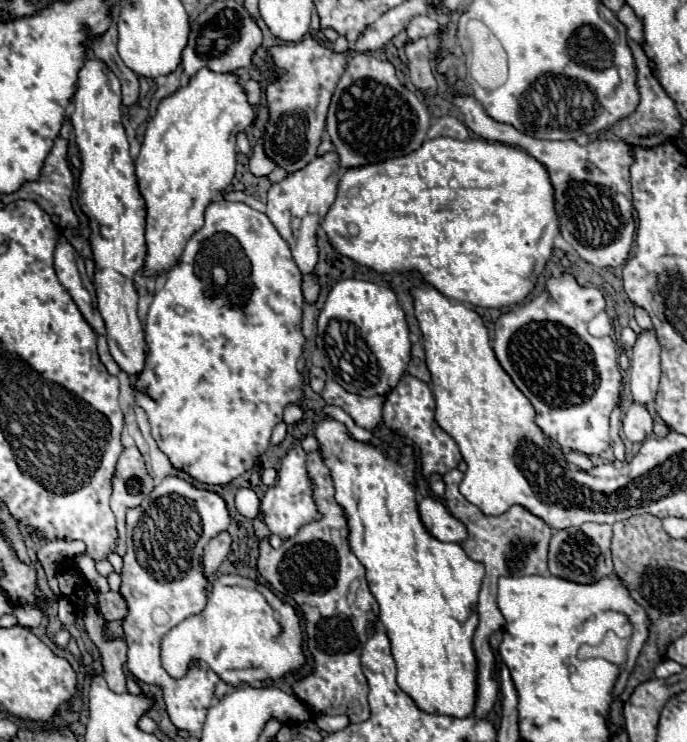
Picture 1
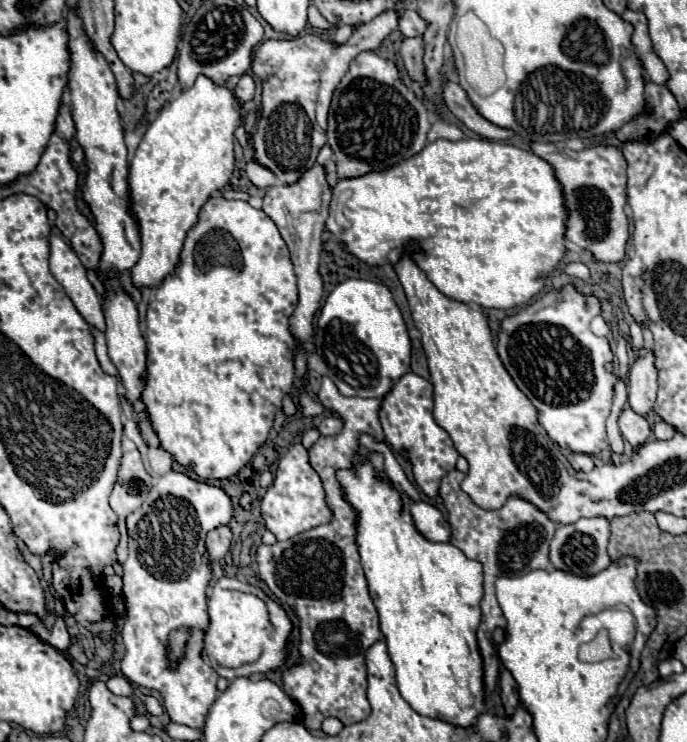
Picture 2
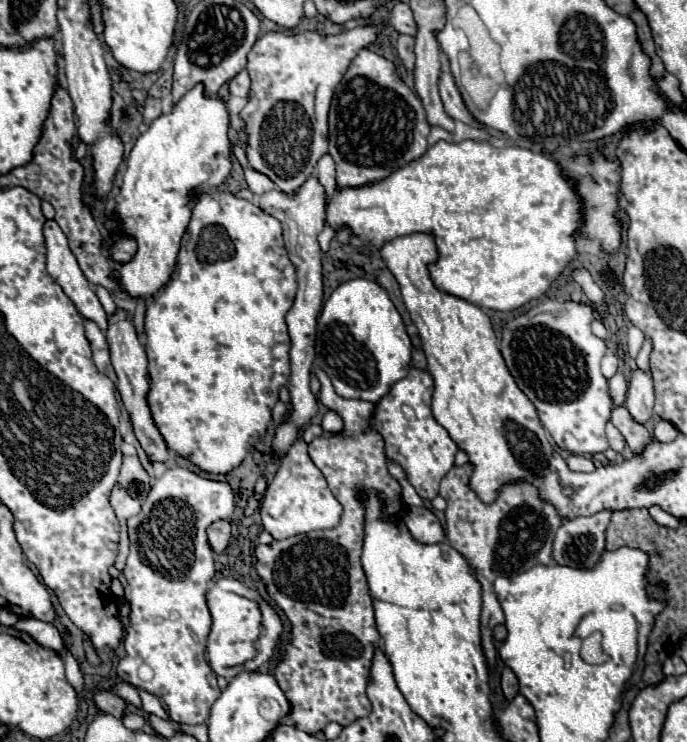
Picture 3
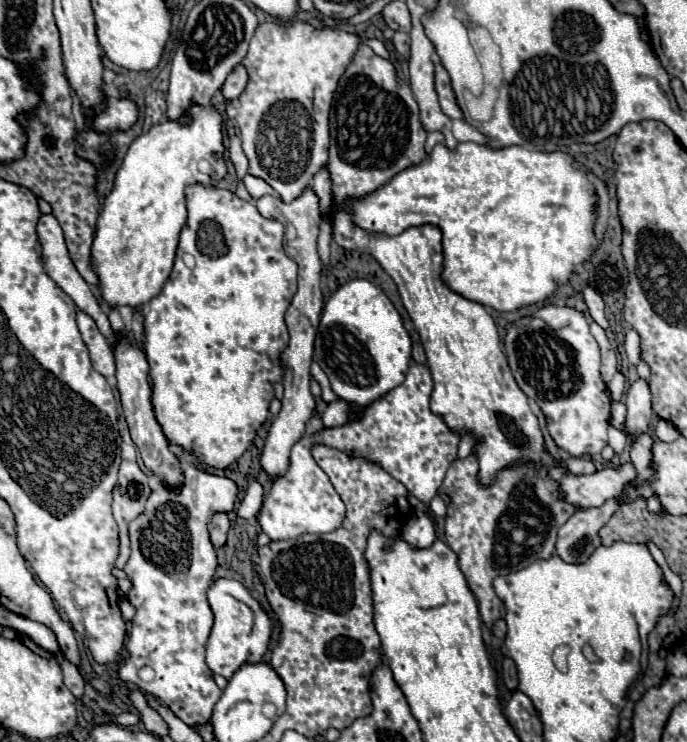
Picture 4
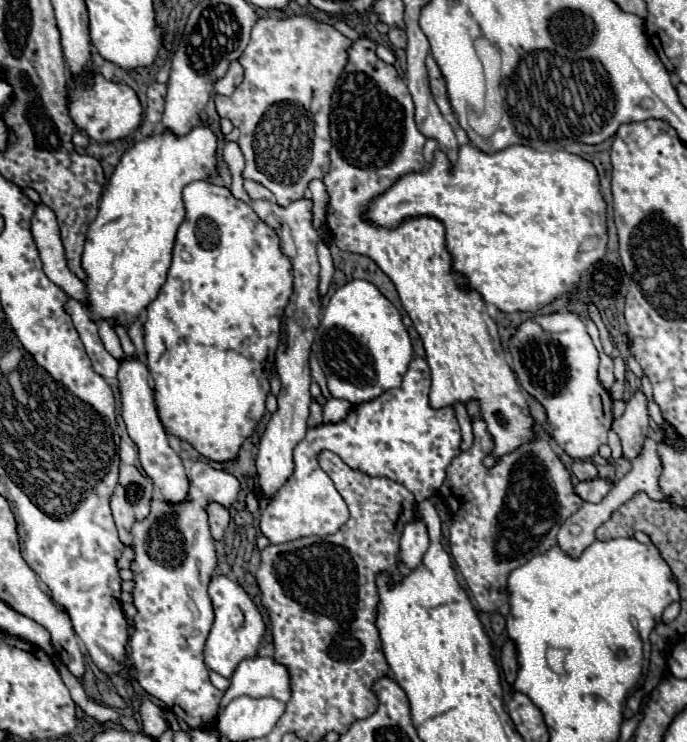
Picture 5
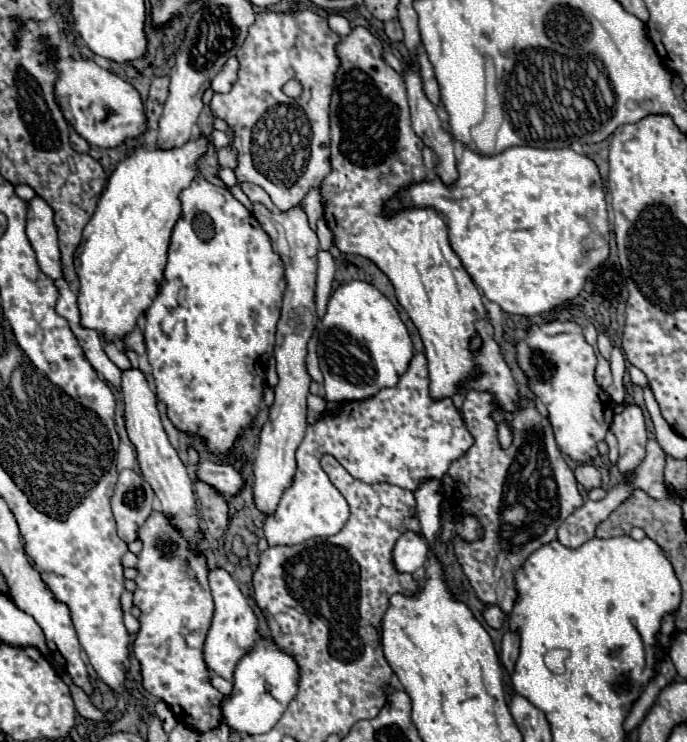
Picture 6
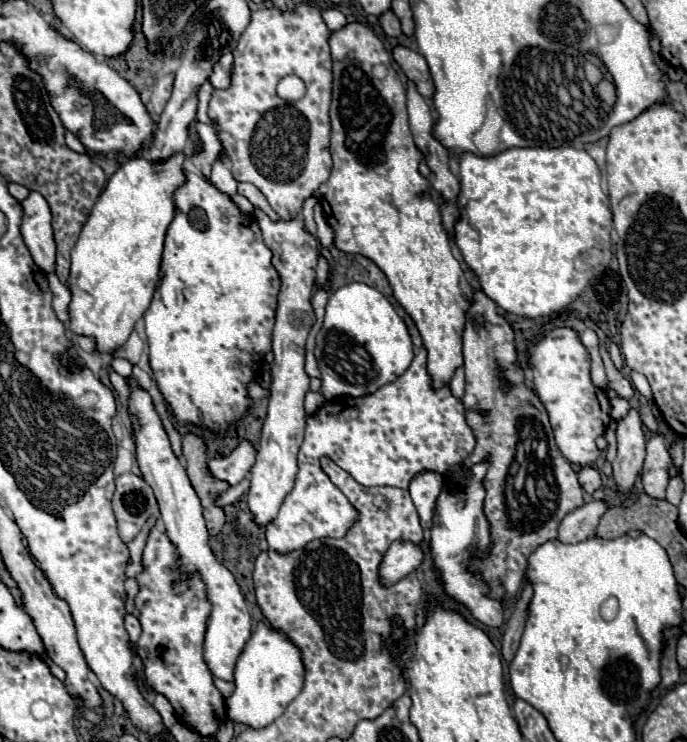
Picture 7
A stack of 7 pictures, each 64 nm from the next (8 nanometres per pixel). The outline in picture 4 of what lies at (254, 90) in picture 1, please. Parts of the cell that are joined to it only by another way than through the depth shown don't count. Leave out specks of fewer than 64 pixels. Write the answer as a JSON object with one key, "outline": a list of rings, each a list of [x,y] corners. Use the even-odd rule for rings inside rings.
{"outline":[[[238,64],[238,66],[234,66],[234,70],[228,74],[228,78],[226,78],[226,82],[222,84],[220,92],[224,94],[224,98],[232,100],[232,98],[240,96],[240,92],[244,90],[244,84],[246,84],[246,82],[248,82],[246,68],[244,68],[242,64]]]}

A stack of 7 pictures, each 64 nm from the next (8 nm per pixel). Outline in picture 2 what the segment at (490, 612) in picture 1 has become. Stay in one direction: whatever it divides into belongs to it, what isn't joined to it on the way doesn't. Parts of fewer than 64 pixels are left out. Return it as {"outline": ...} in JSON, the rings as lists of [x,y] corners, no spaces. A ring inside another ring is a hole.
{"outline":[[[452,470],[444,476],[440,484],[440,496],[444,500],[444,506],[448,510],[448,522],[452,528],[450,542],[460,548],[470,560],[478,560],[482,564],[484,572],[484,598],[482,598],[482,622],[478,628],[478,646],[484,660],[484,680],[486,690],[490,692],[496,686],[498,680],[498,658],[494,656],[494,646],[490,642],[490,634],[496,628],[504,628],[506,620],[504,614],[496,602],[496,590],[494,582],[498,576],[518,576],[528,574],[536,568],[550,570],[552,564],[548,560],[548,548],[550,540],[554,536],[556,524],[548,518],[546,512],[538,510],[532,502],[510,496],[506,504],[498,510],[484,510],[472,502],[472,498],[460,488],[460,482],[464,480],[464,472]]]}

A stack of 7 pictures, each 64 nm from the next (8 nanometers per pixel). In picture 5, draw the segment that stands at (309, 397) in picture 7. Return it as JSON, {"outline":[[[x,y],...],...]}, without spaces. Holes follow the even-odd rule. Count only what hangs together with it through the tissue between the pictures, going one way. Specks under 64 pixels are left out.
{"outline":[[[312,400],[310,416],[308,416],[308,426],[314,428],[314,426],[320,426],[320,424],[322,424],[322,406],[316,400]]]}

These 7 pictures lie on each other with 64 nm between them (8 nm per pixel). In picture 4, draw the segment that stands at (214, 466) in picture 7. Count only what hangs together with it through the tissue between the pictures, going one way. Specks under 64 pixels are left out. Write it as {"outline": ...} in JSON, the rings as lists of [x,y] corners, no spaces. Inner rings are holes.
{"outline":[[[190,464],[184,468],[184,488],[180,488],[180,492],[168,492],[168,488],[164,488],[162,484],[150,494],[146,502],[146,512],[130,524],[132,554],[124,570],[132,582],[128,600],[136,608],[136,616],[132,618],[130,636],[126,640],[126,650],[130,652],[130,658],[120,666],[118,674],[124,682],[134,682],[140,690],[164,702],[188,726],[200,726],[210,722],[214,704],[222,696],[222,690],[212,680],[212,670],[204,660],[204,646],[214,620],[210,604],[206,600],[206,590],[218,566],[216,550],[208,536],[208,522],[214,512],[230,512],[234,508],[236,494],[238,486],[234,480],[210,474]]]}

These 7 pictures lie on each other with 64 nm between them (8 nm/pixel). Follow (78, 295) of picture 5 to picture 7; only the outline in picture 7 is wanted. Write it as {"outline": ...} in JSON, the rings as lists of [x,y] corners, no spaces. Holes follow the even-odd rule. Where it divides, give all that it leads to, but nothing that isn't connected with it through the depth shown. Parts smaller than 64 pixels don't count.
{"outline":[[[30,192],[22,202],[22,238],[32,254],[38,268],[44,272],[52,272],[52,264],[56,264],[56,244],[52,240],[52,214],[48,202],[38,194]]]}

